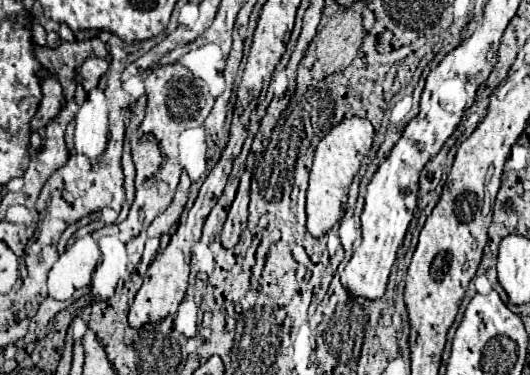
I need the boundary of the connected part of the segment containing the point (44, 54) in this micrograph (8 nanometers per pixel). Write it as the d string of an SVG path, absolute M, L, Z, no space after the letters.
M91 38L85 42L61 42L57 48L49 50L37 44L37 60L51 74L55 74L63 86L65 100L71 100L75 94L75 74L79 66L89 58L107 58L107 46L99 38Z

